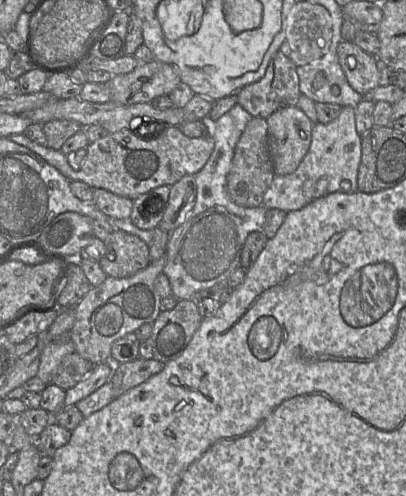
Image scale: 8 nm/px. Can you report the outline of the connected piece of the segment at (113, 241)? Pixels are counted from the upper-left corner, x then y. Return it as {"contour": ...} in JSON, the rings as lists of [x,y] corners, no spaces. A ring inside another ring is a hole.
{"contour":[[[114,229],[103,242],[106,253],[99,264],[108,277],[129,278],[150,264],[149,246],[137,235]]]}

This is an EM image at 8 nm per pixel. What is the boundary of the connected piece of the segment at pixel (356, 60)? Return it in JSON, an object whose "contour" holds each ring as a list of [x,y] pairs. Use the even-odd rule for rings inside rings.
{"contour":[[[342,41],[337,47],[339,64],[349,85],[365,95],[379,86],[380,62],[355,43]]]}

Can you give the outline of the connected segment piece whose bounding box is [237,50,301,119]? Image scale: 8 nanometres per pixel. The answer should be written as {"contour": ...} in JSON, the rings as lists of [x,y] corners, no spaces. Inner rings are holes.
{"contour":[[[279,50],[264,76],[237,92],[238,103],[253,117],[265,119],[280,108],[296,106],[301,96],[296,68]]]}

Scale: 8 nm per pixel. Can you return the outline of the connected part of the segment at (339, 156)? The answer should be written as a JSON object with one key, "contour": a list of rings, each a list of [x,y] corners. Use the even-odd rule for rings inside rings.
{"contour":[[[342,107],[339,116],[328,124],[314,123],[307,154],[294,172],[275,176],[263,196],[263,206],[290,212],[331,193],[357,192],[360,160],[361,136],[356,131],[355,108]]]}

